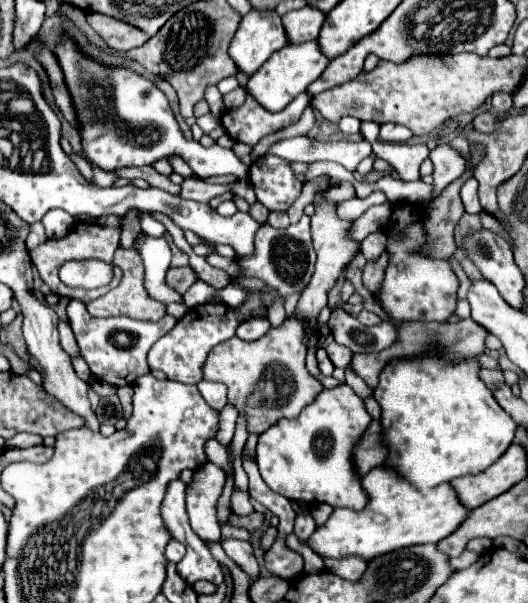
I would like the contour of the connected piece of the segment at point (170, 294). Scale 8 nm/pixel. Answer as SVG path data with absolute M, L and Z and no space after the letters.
M143 236L143 240L135 240L133 248L139 252L143 268L145 268L145 290L153 300L161 304L183 302L183 296L175 292L165 282L165 274L171 264L171 248L165 238Z

